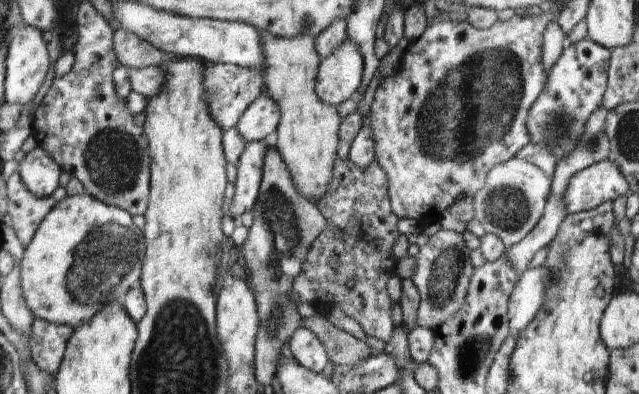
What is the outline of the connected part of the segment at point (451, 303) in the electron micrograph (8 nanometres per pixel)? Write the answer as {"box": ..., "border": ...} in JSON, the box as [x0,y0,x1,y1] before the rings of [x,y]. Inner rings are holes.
{"box":[410,229,474,327],"border":[[[439,229],[428,237],[427,243],[419,247],[416,267],[410,278],[418,288],[420,303],[416,314],[417,326],[435,327],[449,320],[463,306],[474,267],[470,263],[470,251],[463,241],[463,235],[447,229]]]}

